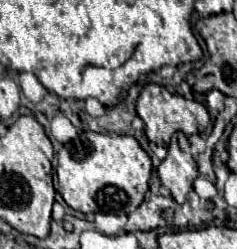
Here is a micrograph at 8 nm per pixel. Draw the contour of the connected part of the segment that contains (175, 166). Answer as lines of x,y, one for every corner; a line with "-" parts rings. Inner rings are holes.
181,131
172,135
168,155
158,165
158,177
178,203
186,203
188,191
192,189
192,183
198,177
198,167
192,159
188,137

